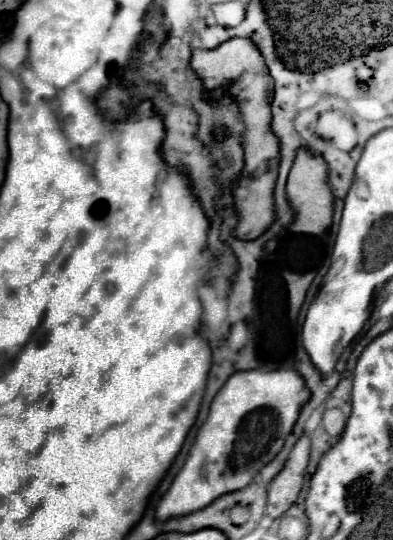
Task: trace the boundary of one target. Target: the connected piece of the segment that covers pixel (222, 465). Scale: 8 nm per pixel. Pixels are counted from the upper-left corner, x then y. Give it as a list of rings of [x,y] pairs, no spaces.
[[[246,370],[232,374],[216,394],[208,420],[198,430],[194,446],[156,508],[158,520],[184,516],[206,508],[212,500],[246,488],[284,446],[310,390],[296,370]]]

